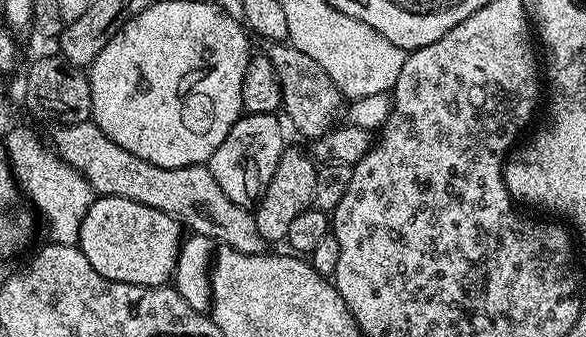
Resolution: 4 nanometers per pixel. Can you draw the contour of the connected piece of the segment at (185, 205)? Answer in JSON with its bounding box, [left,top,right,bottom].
[49,121,265,253]

